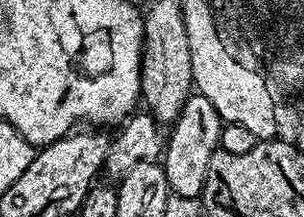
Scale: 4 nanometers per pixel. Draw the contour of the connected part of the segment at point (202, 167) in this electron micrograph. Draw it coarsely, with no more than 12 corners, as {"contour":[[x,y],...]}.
{"contour":[[193,92],[171,125],[162,165],[171,193],[203,195],[222,123]]}

